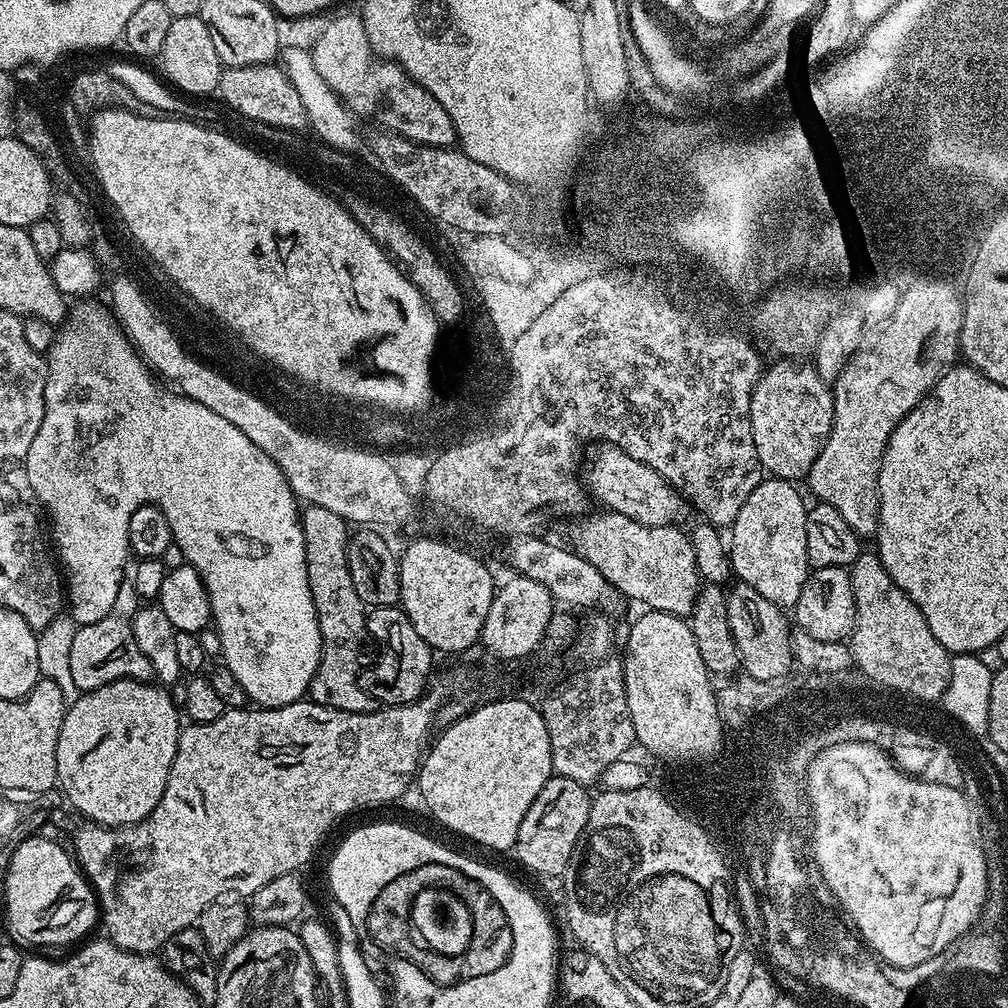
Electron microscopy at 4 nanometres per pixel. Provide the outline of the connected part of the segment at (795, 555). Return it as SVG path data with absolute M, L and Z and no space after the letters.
M761 479L730 526L730 563L735 579L785 610L795 609L810 571L806 550L808 508L796 488L791 480Z

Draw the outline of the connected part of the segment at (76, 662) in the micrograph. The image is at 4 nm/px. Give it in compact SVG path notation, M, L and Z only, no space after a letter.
M125 582L120 585L118 598L114 598L114 606L110 606L110 614L106 614L106 618L98 618L98 622L77 627L70 649L70 671L74 686L78 686L81 693L92 692L98 686L106 686L115 680L153 679L151 664L138 648L132 629L137 609L138 595L135 586L132 582Z

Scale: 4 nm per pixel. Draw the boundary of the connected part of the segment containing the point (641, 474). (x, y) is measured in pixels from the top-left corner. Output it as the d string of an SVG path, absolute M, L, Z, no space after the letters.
M605 443L597 448L600 449L588 468L586 488L595 499L597 496L604 503L601 505L605 509L626 514L626 518L634 518L634 522L642 522L642 526L675 525L679 521L676 519L683 514L686 500L674 485L657 474L649 464L630 458L630 454L615 444Z

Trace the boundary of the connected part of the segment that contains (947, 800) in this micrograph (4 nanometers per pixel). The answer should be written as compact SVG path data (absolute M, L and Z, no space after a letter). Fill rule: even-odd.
M847 741L844 744L832 745L817 753L812 764L806 769L807 807L810 809L810 848L812 844L812 860L819 879L832 891L833 897L842 909L845 917L855 926L859 937L873 952L891 967L907 970L918 969L918 961L931 956L937 949L943 948L948 940L952 940L957 932L971 924L972 917L977 917L977 909L984 895L984 868L979 848L976 848L978 826L974 815L968 814L968 807L960 796L950 790L950 786L938 786L934 782L917 780L907 776L898 768L887 751L862 741Z

